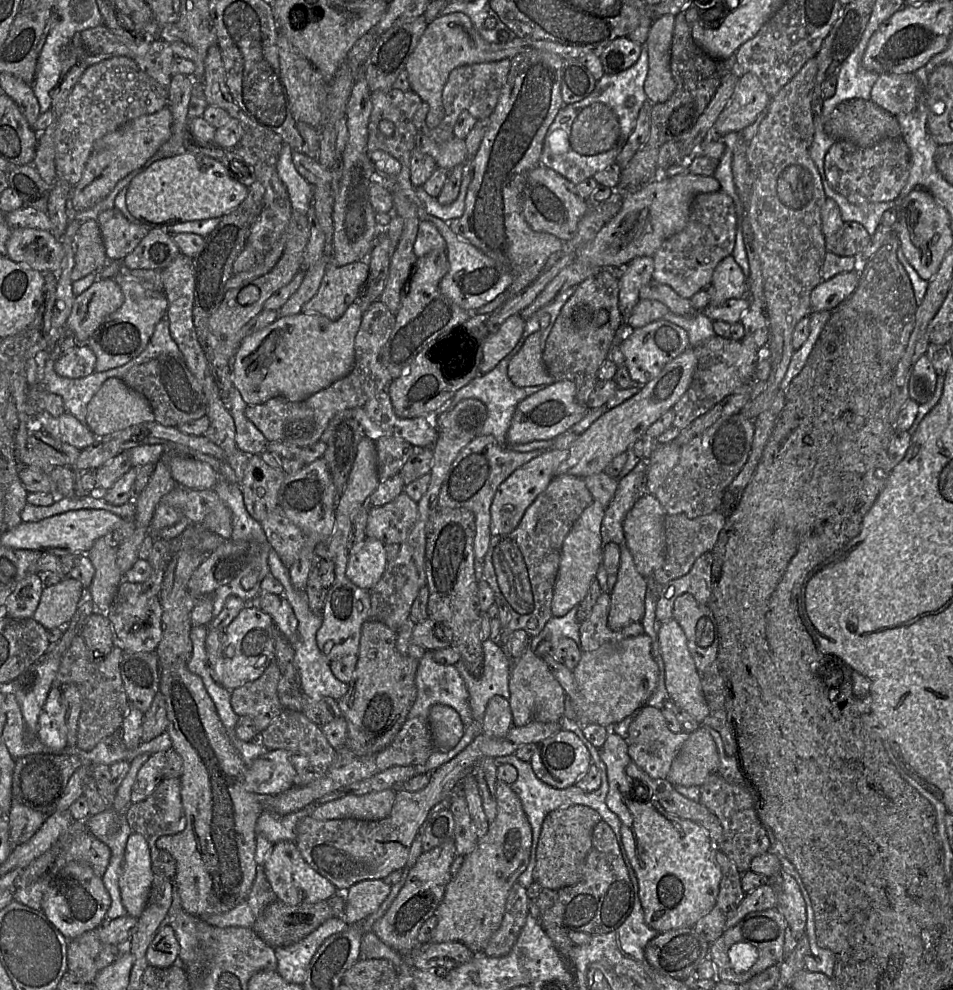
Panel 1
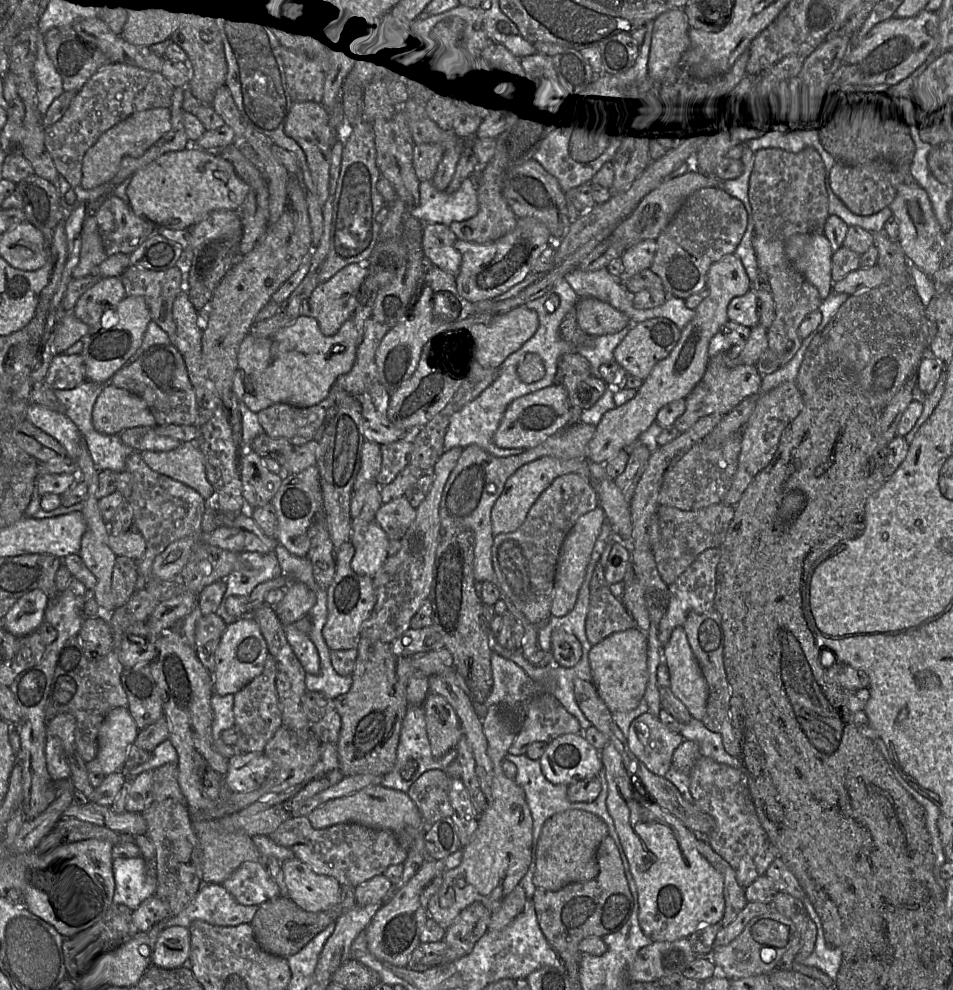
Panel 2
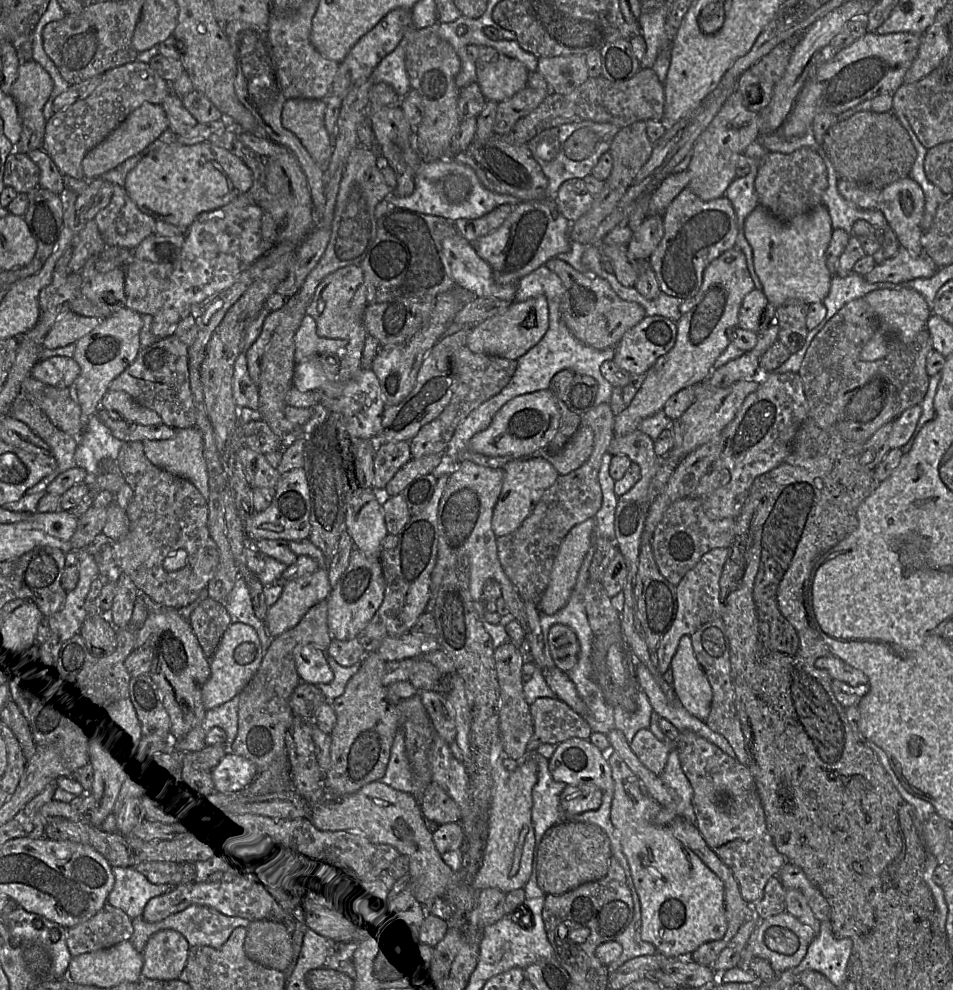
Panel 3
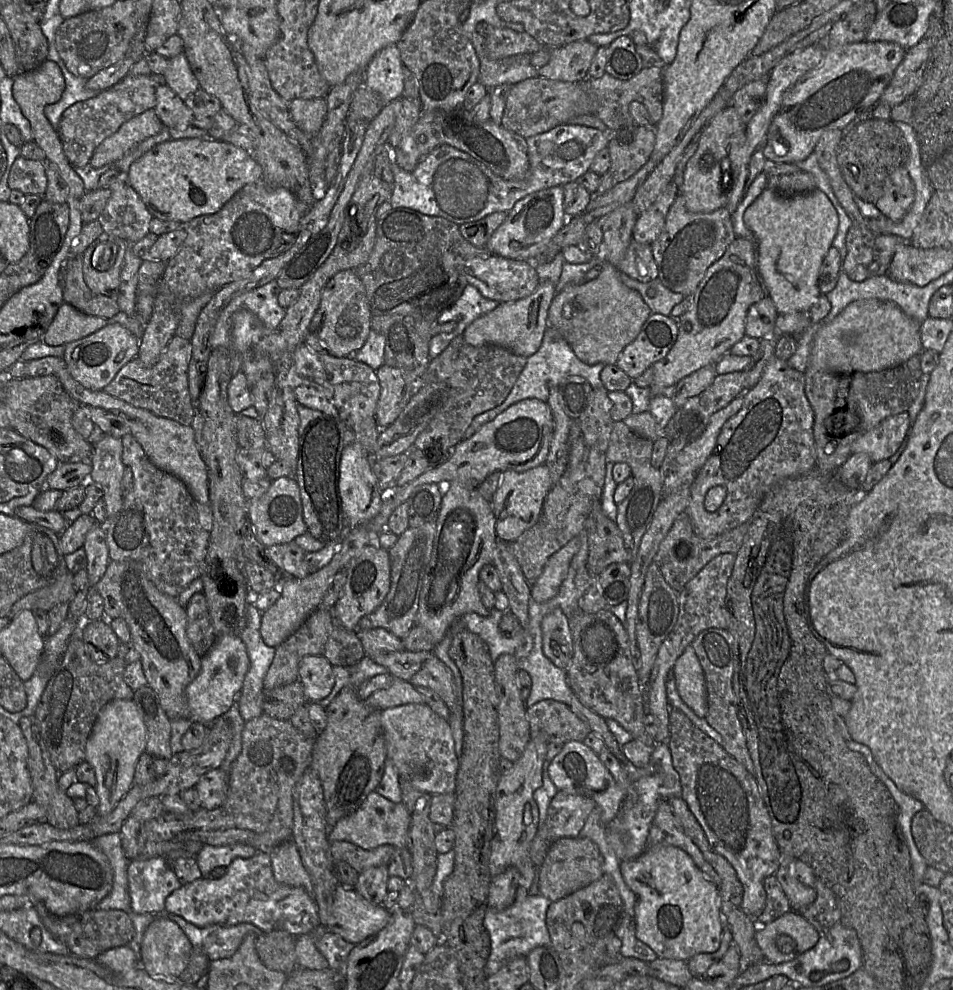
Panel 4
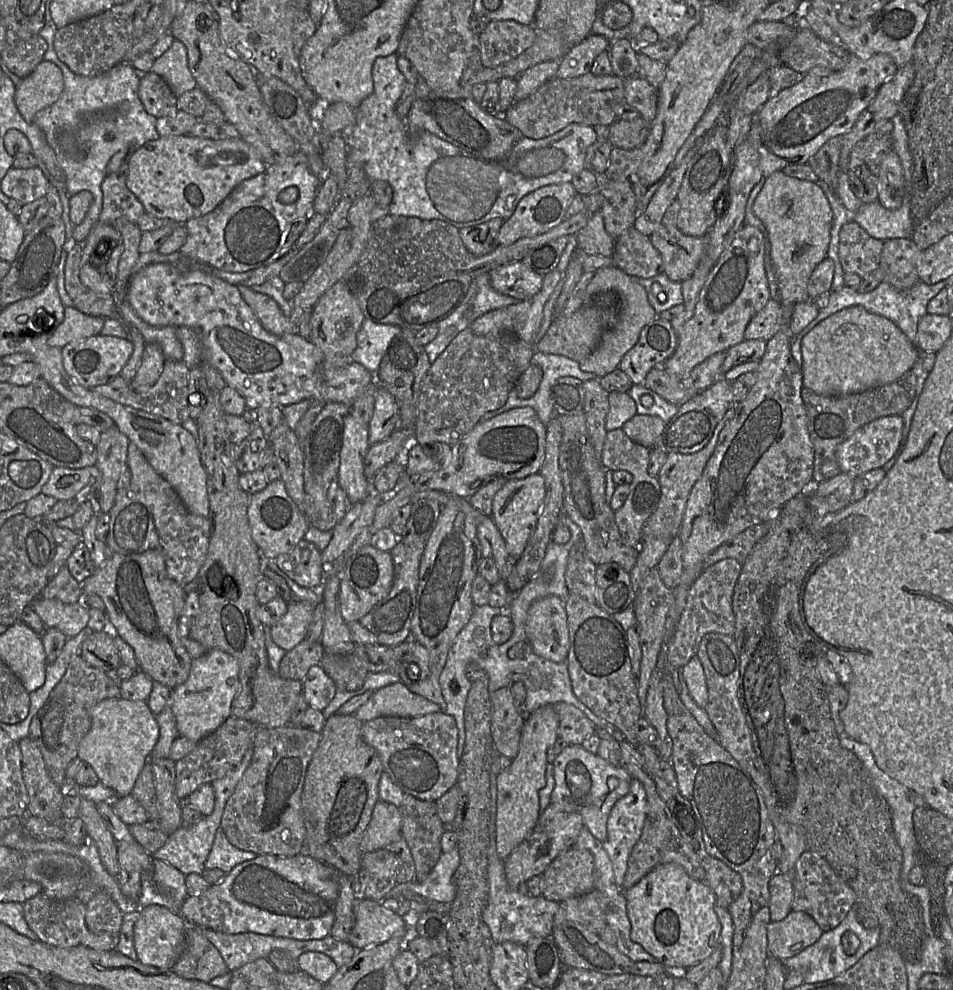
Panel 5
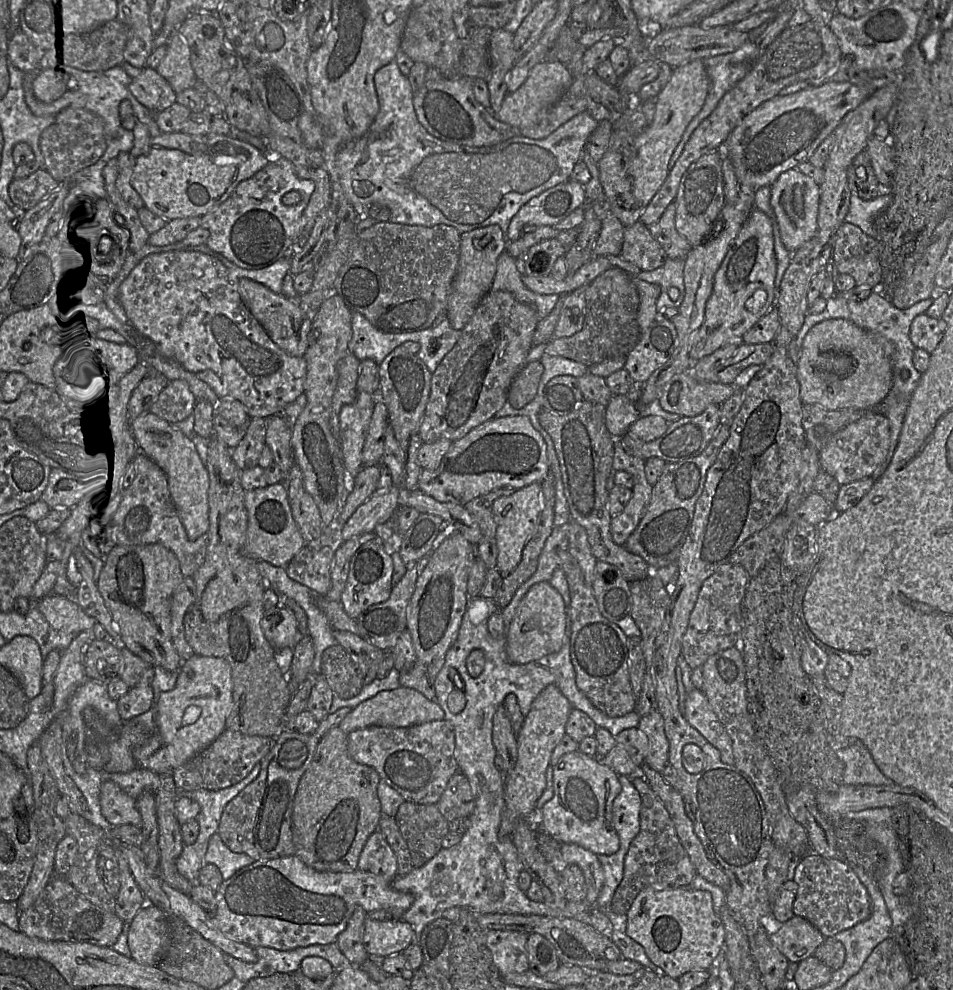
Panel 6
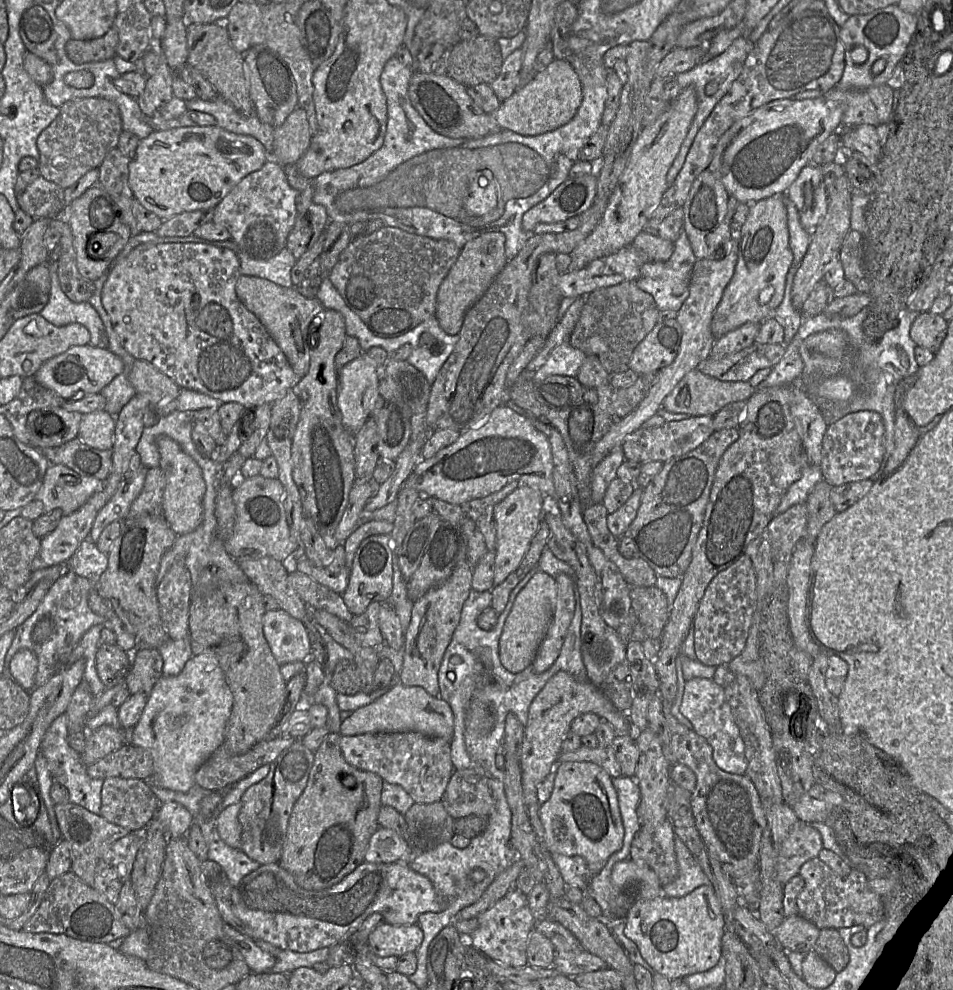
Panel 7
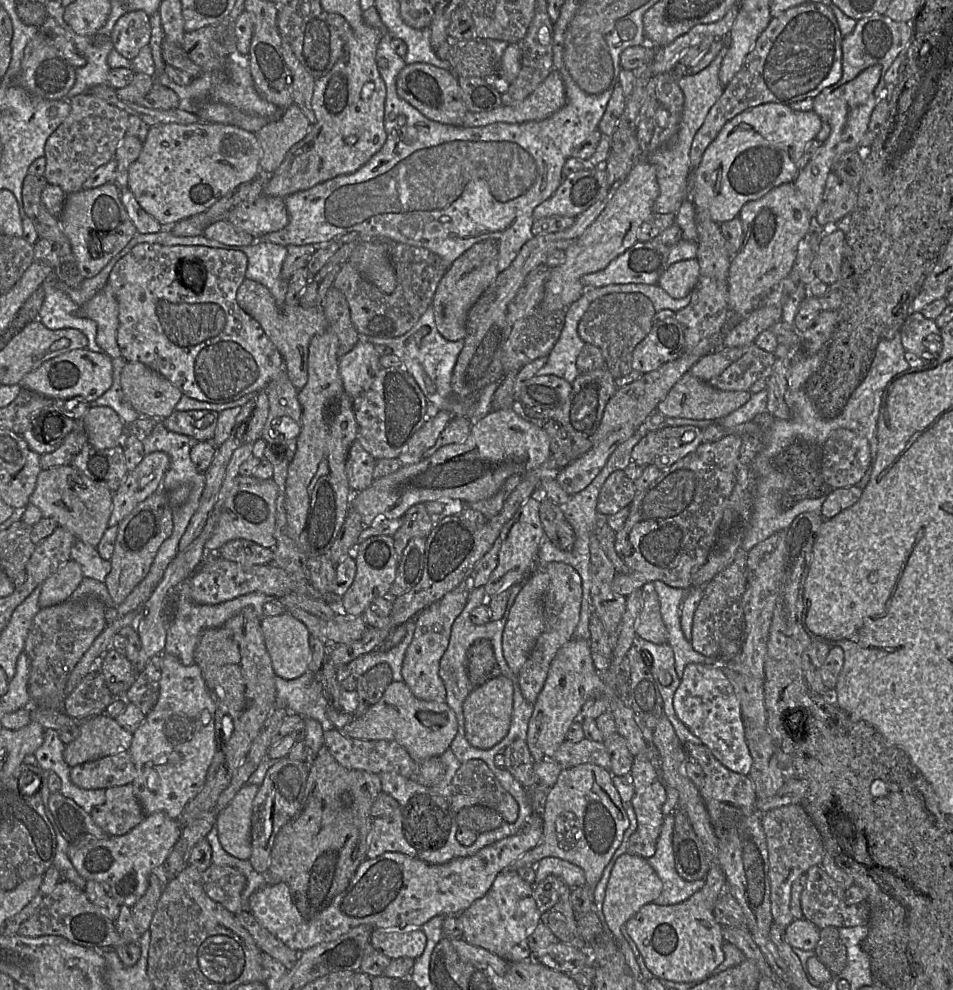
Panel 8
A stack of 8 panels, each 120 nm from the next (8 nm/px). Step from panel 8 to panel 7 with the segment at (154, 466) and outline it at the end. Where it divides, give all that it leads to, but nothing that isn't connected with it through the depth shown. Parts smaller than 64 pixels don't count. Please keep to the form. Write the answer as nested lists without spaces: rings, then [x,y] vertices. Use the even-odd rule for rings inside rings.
[[[141,468],[130,479],[123,478],[111,500],[98,512],[88,537],[93,543],[109,524],[127,519],[132,503],[143,489],[146,469]]]

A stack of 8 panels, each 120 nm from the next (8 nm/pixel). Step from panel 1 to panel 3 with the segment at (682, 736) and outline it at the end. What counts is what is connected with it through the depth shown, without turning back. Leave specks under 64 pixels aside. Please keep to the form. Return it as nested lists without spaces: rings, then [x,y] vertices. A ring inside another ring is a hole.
[[[643,728],[634,735],[629,746],[647,769],[660,776],[670,751],[675,749],[675,740],[659,740],[648,728]]]

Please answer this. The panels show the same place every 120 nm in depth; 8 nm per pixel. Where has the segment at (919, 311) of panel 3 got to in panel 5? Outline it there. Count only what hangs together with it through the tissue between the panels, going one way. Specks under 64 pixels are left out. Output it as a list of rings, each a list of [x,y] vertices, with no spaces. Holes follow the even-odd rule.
[[[860,305],[844,308],[822,320],[803,338],[801,346],[803,361],[801,367],[803,374],[803,387],[806,387],[816,394],[822,396],[842,396],[856,394],[892,383],[909,371],[919,358],[918,347],[907,338],[907,336],[895,323],[883,316],[867,311],[863,306]]]

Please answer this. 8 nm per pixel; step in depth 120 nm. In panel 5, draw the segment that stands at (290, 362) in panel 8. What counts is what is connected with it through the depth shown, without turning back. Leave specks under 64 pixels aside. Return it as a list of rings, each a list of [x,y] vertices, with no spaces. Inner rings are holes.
[[[244,284],[238,285],[238,288],[243,299],[268,332],[277,336],[298,333],[297,326],[291,321],[290,317],[283,314],[273,298],[256,292],[252,287]]]

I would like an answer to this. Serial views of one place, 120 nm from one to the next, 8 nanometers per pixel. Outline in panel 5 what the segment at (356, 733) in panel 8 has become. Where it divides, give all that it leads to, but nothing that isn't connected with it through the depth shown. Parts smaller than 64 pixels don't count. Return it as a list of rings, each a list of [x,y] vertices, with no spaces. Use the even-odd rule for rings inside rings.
[[[402,682],[375,690],[354,716],[362,723],[383,716],[418,717],[440,711],[438,704],[411,692]]]

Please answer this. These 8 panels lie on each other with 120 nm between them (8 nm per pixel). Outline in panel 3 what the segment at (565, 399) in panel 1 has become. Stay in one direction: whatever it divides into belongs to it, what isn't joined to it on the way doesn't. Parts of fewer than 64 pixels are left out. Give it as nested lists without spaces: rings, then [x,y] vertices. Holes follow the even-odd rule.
[[[549,389],[523,394],[503,405],[489,427],[470,439],[469,449],[490,457],[531,458],[533,453],[548,447],[558,431],[559,424],[560,412]]]

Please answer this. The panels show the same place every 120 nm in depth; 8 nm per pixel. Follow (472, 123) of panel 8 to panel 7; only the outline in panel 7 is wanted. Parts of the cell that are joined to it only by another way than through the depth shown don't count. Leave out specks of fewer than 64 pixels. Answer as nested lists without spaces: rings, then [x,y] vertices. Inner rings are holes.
[[[554,59],[489,115],[506,130],[523,136],[540,135],[568,123],[582,102],[582,84],[565,60]]]

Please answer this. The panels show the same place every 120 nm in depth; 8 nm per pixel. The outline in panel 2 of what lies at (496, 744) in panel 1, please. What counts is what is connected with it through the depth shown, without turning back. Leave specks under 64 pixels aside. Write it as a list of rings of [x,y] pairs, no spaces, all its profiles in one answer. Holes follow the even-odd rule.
[[[542,693],[526,704],[526,716],[508,750],[510,755],[525,755],[534,742],[551,742],[565,734],[582,732],[579,721],[551,693]],[[306,816],[288,818],[269,837],[292,851],[294,858],[305,863],[313,872],[333,877],[341,886],[356,887],[383,874],[392,865],[403,864],[408,854],[391,831],[356,823],[314,829]]]

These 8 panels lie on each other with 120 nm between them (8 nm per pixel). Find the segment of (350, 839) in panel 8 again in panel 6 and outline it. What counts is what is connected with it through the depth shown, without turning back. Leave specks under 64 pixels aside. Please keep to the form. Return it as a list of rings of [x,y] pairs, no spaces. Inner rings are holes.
[[[338,726],[323,735],[307,770],[300,779],[294,797],[292,834],[295,856],[307,866],[323,872],[350,872],[358,868],[360,854],[372,833],[379,828],[381,813],[377,787],[378,772],[367,765],[354,761],[347,749],[347,733]]]

